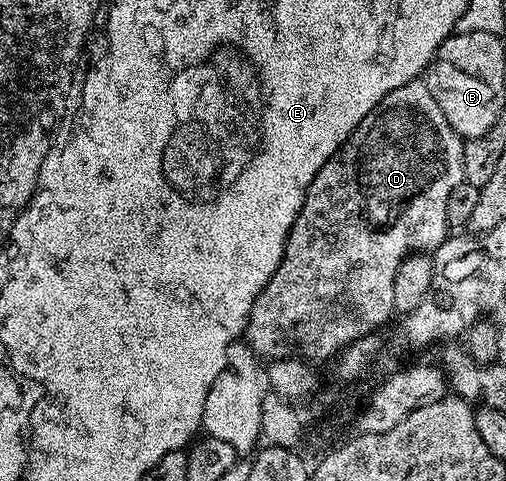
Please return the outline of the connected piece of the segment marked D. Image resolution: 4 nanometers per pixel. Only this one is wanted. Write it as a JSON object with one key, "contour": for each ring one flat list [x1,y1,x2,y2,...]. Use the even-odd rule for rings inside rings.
{"contour":[[419,79,404,83,404,87,396,87,396,91,392,91,388,95,384,95,384,99,380,99,378,106,350,132,350,138,330,156,328,163,324,163,324,167,320,167,316,179,312,179,312,183,306,189,306,198,302,204,302,210,296,215,296,223,292,223,292,231,286,240,280,267,276,267,276,271,268,279,264,291,260,291,260,295,255,299,246,324,244,340,257,357,270,361,309,359,311,362,318,361,321,357,331,356,330,358,333,358,352,343,356,343,361,337,377,334,379,332,377,329,389,317,395,316,392,286,396,279,396,271,400,271,400,265,404,263,404,259,412,253,433,251,447,239,448,230,444,210,448,204,448,194,452,192,452,187,456,187,456,183,463,181,463,144,463,138,459,137,452,127,452,123,448,123,448,119,444,119,444,111,440,111,436,99,432,99,432,91,428,91,425,80]]}

